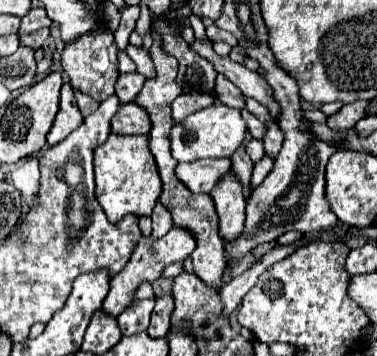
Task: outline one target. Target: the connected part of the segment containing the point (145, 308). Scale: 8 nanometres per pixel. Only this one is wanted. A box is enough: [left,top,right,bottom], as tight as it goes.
[117,300,155,336]

